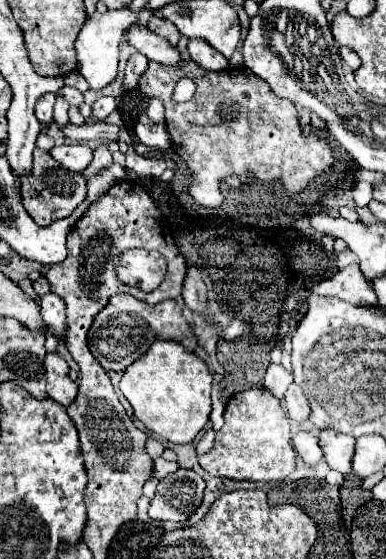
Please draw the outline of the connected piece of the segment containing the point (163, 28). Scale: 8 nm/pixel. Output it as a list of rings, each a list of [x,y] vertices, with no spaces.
[[[152,16],[148,22],[148,28],[162,37],[168,38],[171,45],[177,45],[180,39],[180,33],[176,26],[168,20],[159,19]]]

